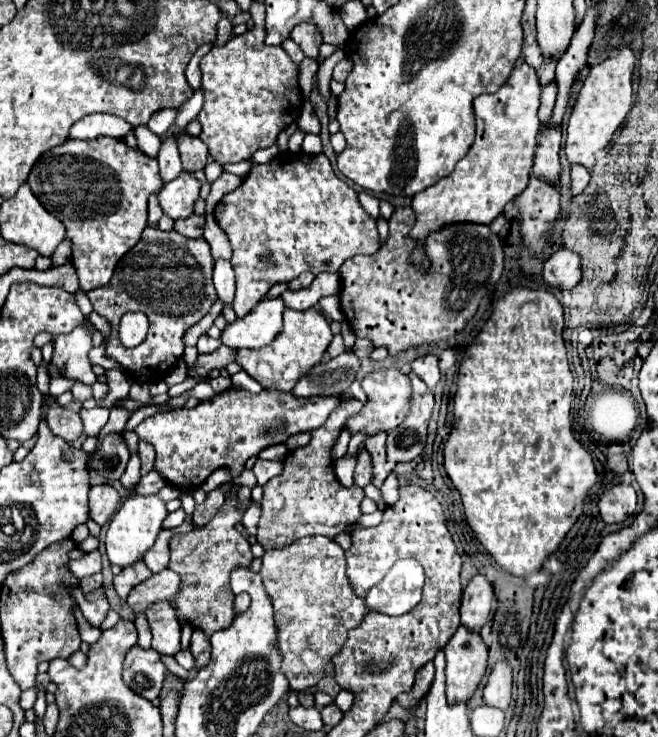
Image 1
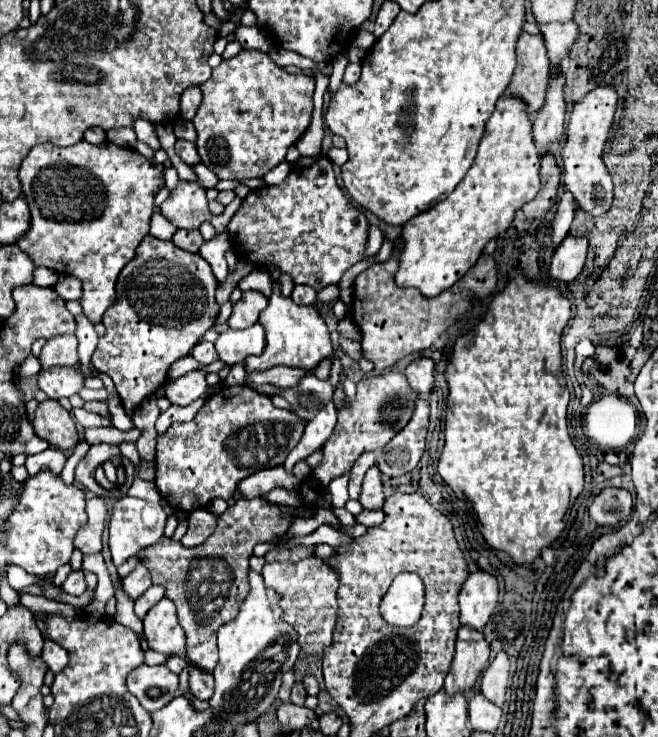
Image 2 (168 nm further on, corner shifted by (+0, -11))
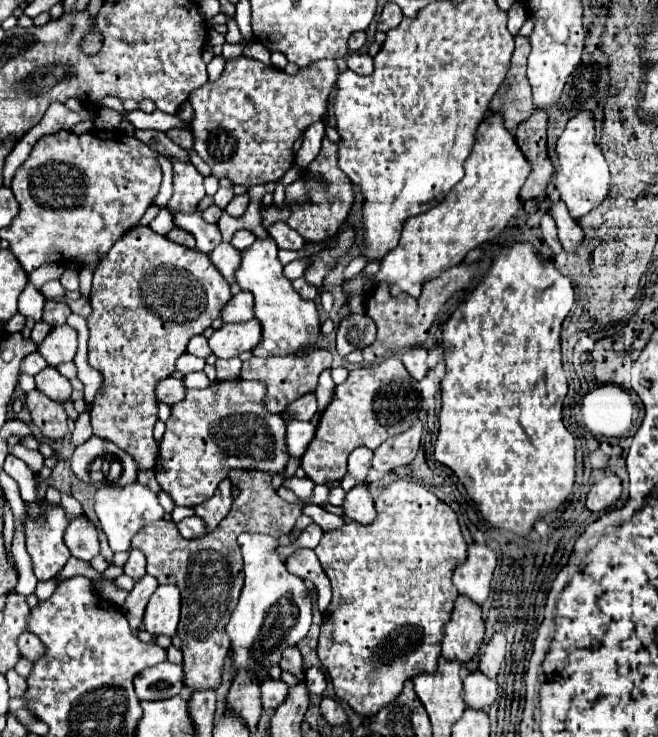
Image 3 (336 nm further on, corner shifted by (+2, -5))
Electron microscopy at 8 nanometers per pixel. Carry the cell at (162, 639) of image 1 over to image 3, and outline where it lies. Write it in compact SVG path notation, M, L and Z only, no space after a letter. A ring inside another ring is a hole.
M160 585L146 607L144 625L154 637L166 635L174 637L180 617L180 591L174 585Z

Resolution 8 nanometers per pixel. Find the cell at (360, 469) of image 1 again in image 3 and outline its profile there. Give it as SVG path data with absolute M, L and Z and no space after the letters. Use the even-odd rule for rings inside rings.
M366 447L354 449L350 453L350 457L348 457L348 473L340 481L340 487L344 491L350 491L358 483L362 483L366 479L366 473L370 469L370 463L372 463L372 451L370 449L366 449Z

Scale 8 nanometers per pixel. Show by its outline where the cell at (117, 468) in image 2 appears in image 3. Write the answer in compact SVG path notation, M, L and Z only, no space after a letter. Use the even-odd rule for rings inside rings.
M94 435L76 447L72 455L72 471L80 481L94 487L128 485L138 477L138 467L128 453L122 453L112 441Z

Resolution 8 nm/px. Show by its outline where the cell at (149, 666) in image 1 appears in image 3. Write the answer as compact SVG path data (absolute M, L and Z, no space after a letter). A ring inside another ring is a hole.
M164 661L154 667L148 667L134 677L134 687L140 701L160 701L174 697L184 687L182 665Z

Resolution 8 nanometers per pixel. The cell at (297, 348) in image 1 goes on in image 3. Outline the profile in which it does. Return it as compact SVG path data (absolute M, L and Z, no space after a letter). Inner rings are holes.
M268 237L268 239L264 239L264 241L256 239L252 247L248 247L248 249L242 251L242 265L240 265L240 269L236 271L236 283L238 283L244 291L250 291L250 293L254 295L254 315L256 315L256 319L258 319L260 325L262 325L262 339L260 339L260 343L252 349L252 353L258 355L258 357L296 355L296 353L304 351L308 345L314 345L316 339L318 339L318 335L320 335L320 319L318 319L318 311L316 311L314 301L306 301L306 299L302 299L302 297L294 291L292 283L282 275L282 263L278 261L278 255L276 255L276 253L278 253L278 247L276 247L276 243L274 243L272 237Z

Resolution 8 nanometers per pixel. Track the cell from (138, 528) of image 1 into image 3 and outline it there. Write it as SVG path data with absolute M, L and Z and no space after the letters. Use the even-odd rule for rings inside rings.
M138 481L126 485L126 487L114 487L114 485L104 485L102 489L96 491L96 515L100 519L100 525L108 537L110 549L114 553L118 551L128 551L130 549L130 539L138 529L158 521L164 517L164 509L158 503L156 493L152 493L148 487L140 485Z

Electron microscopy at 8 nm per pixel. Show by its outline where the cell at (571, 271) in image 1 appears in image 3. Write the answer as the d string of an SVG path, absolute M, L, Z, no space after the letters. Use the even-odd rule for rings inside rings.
M564 203L552 205L550 207L550 215L556 219L558 225L558 239L564 251L576 251L578 245L582 245L582 227L578 225L578 221L574 221L568 215L568 209Z

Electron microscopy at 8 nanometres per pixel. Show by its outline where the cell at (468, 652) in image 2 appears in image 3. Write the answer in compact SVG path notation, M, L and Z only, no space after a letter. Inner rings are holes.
M460 595L454 603L452 619L444 627L442 657L468 663L478 653L482 641L484 641L484 621L480 607Z

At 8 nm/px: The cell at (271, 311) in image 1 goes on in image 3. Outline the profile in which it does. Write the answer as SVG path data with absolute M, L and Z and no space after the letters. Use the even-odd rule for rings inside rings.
M250 319L246 323L224 323L210 337L210 349L220 359L238 357L242 351L250 351L260 343L260 321Z

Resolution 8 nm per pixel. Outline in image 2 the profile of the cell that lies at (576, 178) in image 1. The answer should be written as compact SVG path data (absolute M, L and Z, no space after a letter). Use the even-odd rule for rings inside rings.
M562 193L562 197L558 199L558 209L556 209L556 217L552 221L552 243L554 245L560 245L562 239L568 235L568 229L572 225L572 219L574 219L574 203L572 203L572 197L566 193Z

